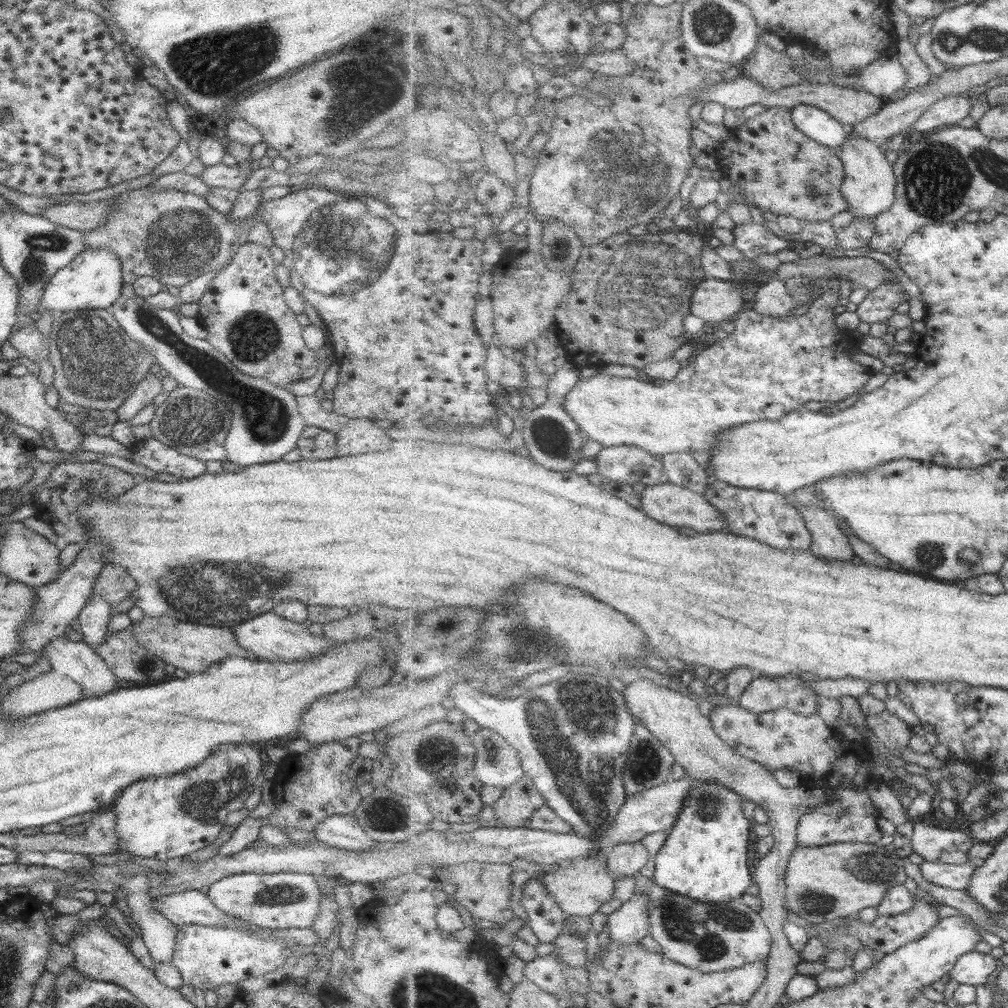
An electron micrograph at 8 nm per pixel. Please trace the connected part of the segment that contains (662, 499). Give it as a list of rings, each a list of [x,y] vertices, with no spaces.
[[[668,482],[659,485],[647,485],[640,495],[641,502],[643,502],[641,509],[645,510],[647,516],[660,521],[662,524],[675,528],[691,528],[697,534],[730,532],[721,512],[713,504],[710,504],[703,495],[695,494],[689,488]]]

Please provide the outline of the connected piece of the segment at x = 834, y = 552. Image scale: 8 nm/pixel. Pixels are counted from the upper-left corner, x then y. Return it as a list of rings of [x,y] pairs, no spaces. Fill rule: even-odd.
[[[801,506],[798,509],[812,533],[812,553],[829,561],[850,561],[856,554],[849,537],[838,526],[838,522],[817,506]]]

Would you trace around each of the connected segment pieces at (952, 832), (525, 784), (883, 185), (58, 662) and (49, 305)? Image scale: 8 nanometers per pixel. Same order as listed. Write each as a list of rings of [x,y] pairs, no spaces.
[[[923,822],[914,823],[912,840],[915,852],[925,861],[934,863],[965,864],[970,860],[968,852],[976,839],[968,831],[937,826]]]
[[[524,776],[513,786],[506,787],[501,798],[492,806],[498,816],[498,825],[523,827],[525,821],[545,805],[547,800],[538,791],[536,784],[530,777]]]
[[[853,136],[840,146],[837,151],[840,159],[844,161],[847,173],[842,192],[849,201],[850,210],[855,217],[873,219],[882,212],[889,210],[896,201],[898,178],[895,178],[893,166],[885,158],[884,148],[877,146],[872,140]]]
[[[55,637],[41,651],[51,669],[68,676],[81,687],[83,698],[101,696],[115,690],[116,678],[103,659],[82,641]]]
[[[85,248],[69,264],[57,269],[40,292],[41,310],[52,310],[56,314],[77,309],[109,309],[120,297],[121,271],[117,257],[111,251]]]

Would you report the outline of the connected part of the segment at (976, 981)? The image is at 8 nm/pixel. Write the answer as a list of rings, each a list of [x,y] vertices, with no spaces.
[[[973,951],[961,956],[949,975],[955,984],[969,984],[977,987],[989,980],[995,968],[997,968],[997,960],[991,954]]]

